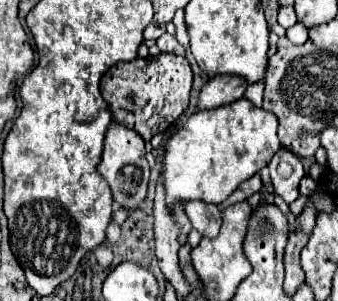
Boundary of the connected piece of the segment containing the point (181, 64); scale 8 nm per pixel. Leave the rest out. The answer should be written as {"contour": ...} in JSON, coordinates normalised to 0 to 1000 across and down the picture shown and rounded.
{"contour":[[[473,176],[432,196],[402,189],[385,209],[343,209],[302,256],[296,296],[302,322],[325,349],[331,402],[414,442],[426,468],[444,468],[473,435],[497,429],[556,362],[568,256],[574,243],[550,189],[527,189],[515,176]]]}

